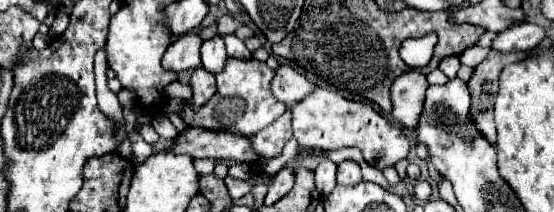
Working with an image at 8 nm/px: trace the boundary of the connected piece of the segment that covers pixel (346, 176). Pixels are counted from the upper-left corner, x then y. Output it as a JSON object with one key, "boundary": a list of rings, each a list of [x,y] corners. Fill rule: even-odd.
{"boundary":[[[344,160],[338,164],[338,176],[336,176],[336,182],[338,184],[344,184],[344,186],[352,186],[356,182],[362,180],[362,174],[360,174],[360,166],[358,162],[354,160]]]}

